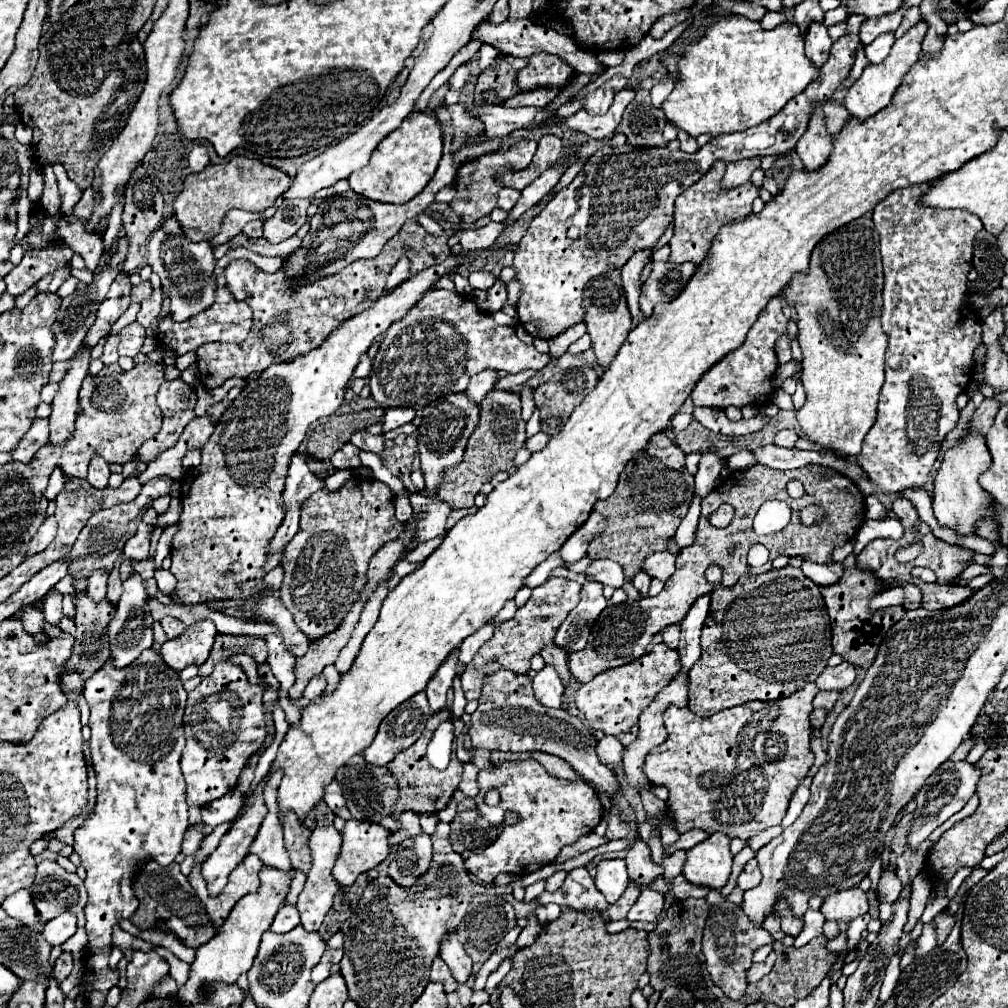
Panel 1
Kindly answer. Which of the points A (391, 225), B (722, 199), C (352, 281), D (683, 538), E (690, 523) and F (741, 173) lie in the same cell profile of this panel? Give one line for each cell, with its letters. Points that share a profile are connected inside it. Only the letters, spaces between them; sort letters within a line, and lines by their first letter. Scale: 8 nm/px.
A
B
C
D E
F

